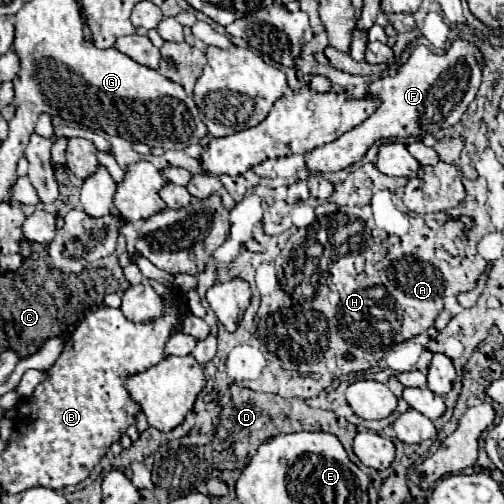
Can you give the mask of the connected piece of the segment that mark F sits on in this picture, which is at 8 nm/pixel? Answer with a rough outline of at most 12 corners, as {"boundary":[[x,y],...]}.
{"boundary":[[454,38],[420,44],[368,94],[380,108],[312,150],[338,172],[382,138],[454,126],[482,82],[484,54]]}

